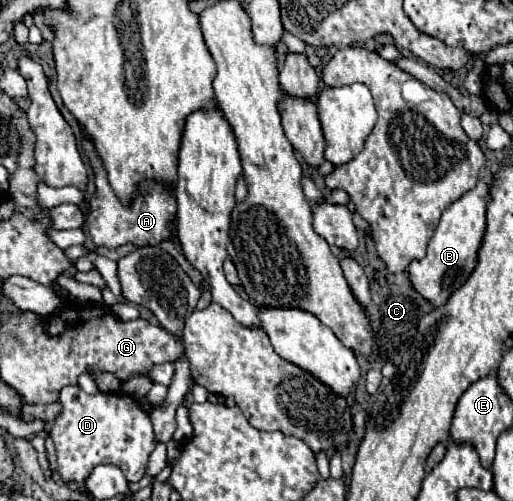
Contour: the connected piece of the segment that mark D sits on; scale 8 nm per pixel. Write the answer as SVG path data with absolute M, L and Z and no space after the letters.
M64 387L60 391L60 403L64 411L54 421L50 437L56 447L58 473L62 479L82 483L98 463L118 465L128 481L140 481L146 475L156 437L148 413L130 395L88 395L80 387Z

